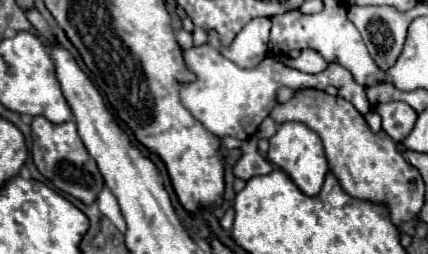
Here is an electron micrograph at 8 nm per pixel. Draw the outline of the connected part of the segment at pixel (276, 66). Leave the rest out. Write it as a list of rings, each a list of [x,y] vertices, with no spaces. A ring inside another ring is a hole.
[[[211,44],[193,46],[185,50],[183,56],[187,62],[187,68],[197,78],[195,82],[185,84],[181,88],[181,102],[211,134],[219,138],[233,136],[239,140],[247,140],[249,136],[253,136],[259,124],[269,116],[273,106],[277,106],[277,92],[283,86],[293,88],[293,90],[303,90],[303,88],[325,90],[327,86],[335,86],[337,90],[343,90],[341,96],[349,100],[361,114],[367,114],[371,110],[371,104],[367,102],[367,96],[365,96],[365,88],[359,86],[353,80],[351,72],[339,64],[329,64],[325,72],[311,76],[299,70],[285,68],[283,64],[275,62],[269,56],[255,68],[241,68],[235,62],[223,58]]]

